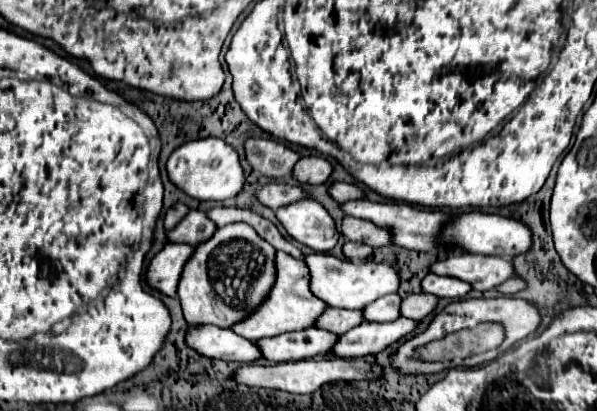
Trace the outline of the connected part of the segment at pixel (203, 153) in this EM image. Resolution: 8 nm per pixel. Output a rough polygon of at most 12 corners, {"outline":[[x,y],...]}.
{"outline":[[208,137],[180,145],[170,181],[198,201],[226,201],[244,183],[238,153]]}

